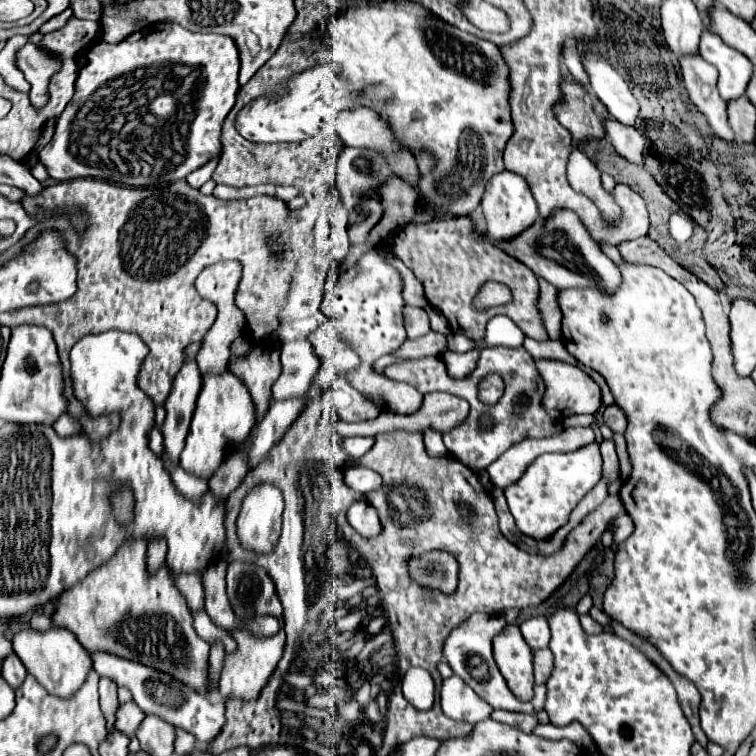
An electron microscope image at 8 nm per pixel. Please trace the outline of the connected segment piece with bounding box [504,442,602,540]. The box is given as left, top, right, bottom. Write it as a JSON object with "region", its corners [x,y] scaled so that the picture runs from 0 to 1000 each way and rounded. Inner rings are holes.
{"region":[[[783,585],[762,598],[751,601],[717,601],[712,603],[693,630],[667,648],[677,683],[688,704],[704,712],[725,712],[735,698],[751,690],[757,672],[783,648],[796,630],[796,601],[794,587]]]}

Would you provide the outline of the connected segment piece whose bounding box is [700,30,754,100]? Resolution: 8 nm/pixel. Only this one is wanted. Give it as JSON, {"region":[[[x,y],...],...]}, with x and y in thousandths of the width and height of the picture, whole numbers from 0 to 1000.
{"region":[[[939,40],[929,42],[926,74],[950,93],[950,122],[955,132],[968,132],[984,124],[997,85],[976,66],[960,61],[950,45]]]}

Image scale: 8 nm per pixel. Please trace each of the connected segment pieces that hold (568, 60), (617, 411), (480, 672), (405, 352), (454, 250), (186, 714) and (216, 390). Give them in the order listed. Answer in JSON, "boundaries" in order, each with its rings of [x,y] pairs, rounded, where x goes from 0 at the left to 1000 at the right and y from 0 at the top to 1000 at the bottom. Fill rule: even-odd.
{"boundaries":[[[[746,58],[743,63],[743,77],[746,77],[746,87],[751,90],[751,95],[767,106],[770,111],[778,111],[772,95],[770,95],[770,87],[767,87],[767,74],[765,74],[765,66],[757,61],[757,58]]],[[[815,534],[802,537],[802,542],[799,542],[799,556],[802,556],[802,561],[810,566],[810,571],[828,571],[828,566],[831,566],[831,553],[828,553],[828,548],[823,545],[823,540],[815,537]]],[[[624,812],[619,820],[614,820],[608,828],[603,828],[585,857],[585,865],[601,892],[606,892],[635,923],[640,923],[651,937],[661,939],[675,939],[675,942],[696,942],[696,944],[709,944],[720,937],[722,929],[722,907],[709,907],[706,910],[706,923],[701,929],[688,929],[680,923],[675,910],[669,907],[653,870],[651,870],[651,844],[667,831],[667,817],[664,815],[646,815],[646,812]]],[[[570,437],[556,447],[537,448],[521,471],[529,471],[529,474],[561,474],[561,471],[587,468],[590,462],[590,446]]],[[[619,288],[587,291],[587,294],[566,294],[556,299],[534,299],[532,312],[537,317],[537,328],[542,331],[532,347],[548,360],[548,365],[561,378],[561,392],[569,405],[579,407],[595,429],[595,437],[603,442],[614,442],[622,450],[638,450],[643,439],[643,429],[656,415],[669,415],[690,439],[706,450],[722,450],[722,437],[717,431],[714,415],[709,410],[712,394],[712,368],[704,362],[698,352],[672,339],[667,331],[648,325],[640,315],[632,315],[624,304],[624,294]],[[643,370],[656,370],[677,384],[677,399],[661,407],[651,407],[640,415],[630,415],[624,407],[624,394],[632,381]]],[[[122,862],[122,881],[132,894],[148,897],[156,907],[164,907],[175,915],[177,929],[185,934],[193,944],[206,944],[214,952],[243,963],[246,968],[257,971],[262,981],[278,984],[296,960],[296,926],[288,913],[275,918],[259,918],[257,913],[249,913],[249,907],[238,907],[230,897],[222,897],[222,892],[212,892],[209,886],[201,886],[190,878],[164,873],[159,868],[143,865],[143,862]]],[[[304,479],[288,495],[272,492],[267,495],[267,513],[259,529],[259,548],[251,561],[251,571],[246,579],[246,593],[238,603],[238,616],[259,627],[265,632],[278,632],[286,619],[296,611],[296,606],[312,593],[312,585],[323,582],[336,558],[336,537],[333,526],[323,511],[323,505],[304,489]]]]}

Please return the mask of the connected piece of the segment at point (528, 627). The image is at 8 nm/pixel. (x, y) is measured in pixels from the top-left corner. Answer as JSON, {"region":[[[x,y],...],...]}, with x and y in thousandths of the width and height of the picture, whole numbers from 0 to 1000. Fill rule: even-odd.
{"region":[[[706,815],[706,817],[698,817],[688,825],[688,836],[693,841],[693,847],[698,849],[698,854],[704,860],[712,860],[712,857],[725,857],[725,849],[728,849],[728,833],[725,833],[725,823],[720,815]]]}

